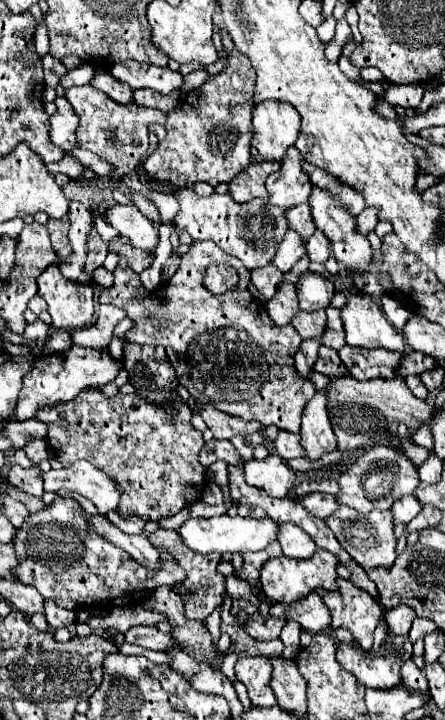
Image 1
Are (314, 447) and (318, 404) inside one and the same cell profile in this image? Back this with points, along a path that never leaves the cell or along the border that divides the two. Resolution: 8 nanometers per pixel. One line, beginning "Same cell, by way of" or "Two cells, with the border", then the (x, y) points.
Same cell, by way of (314, 426)

